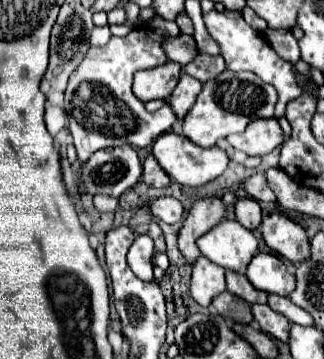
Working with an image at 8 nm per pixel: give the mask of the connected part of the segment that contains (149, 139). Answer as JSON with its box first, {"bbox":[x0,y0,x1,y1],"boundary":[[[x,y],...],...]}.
{"bbox":[66,27,178,161],"boundary":[[[138,27],[126,37],[112,37],[102,47],[90,47],[84,61],[70,75],[66,89],[68,129],[74,137],[78,159],[86,161],[94,151],[130,143],[132,147],[150,147],[156,137],[170,131],[178,117],[172,111],[156,111],[154,115],[144,109],[144,103],[132,93],[132,77],[136,71],[166,65],[168,57],[162,49],[166,37],[150,27]]]}

